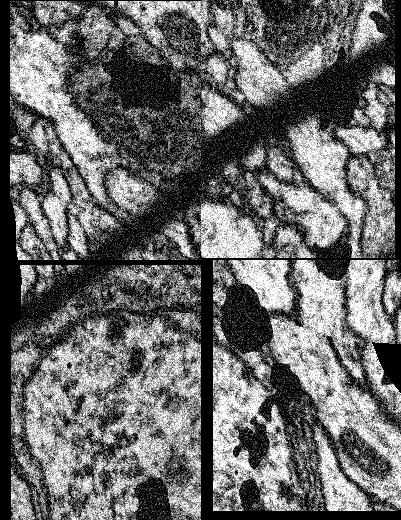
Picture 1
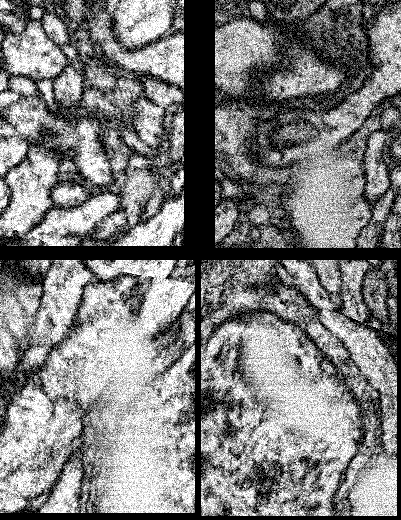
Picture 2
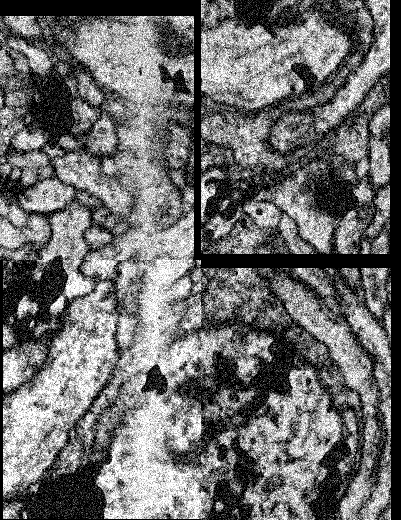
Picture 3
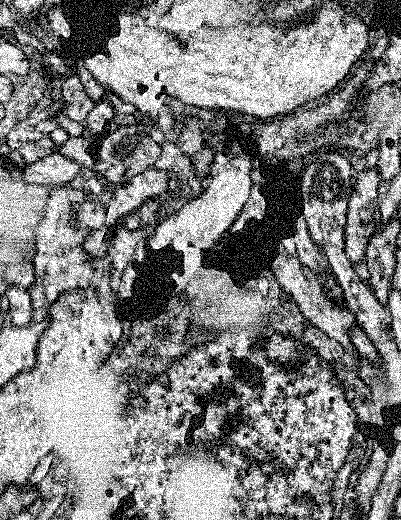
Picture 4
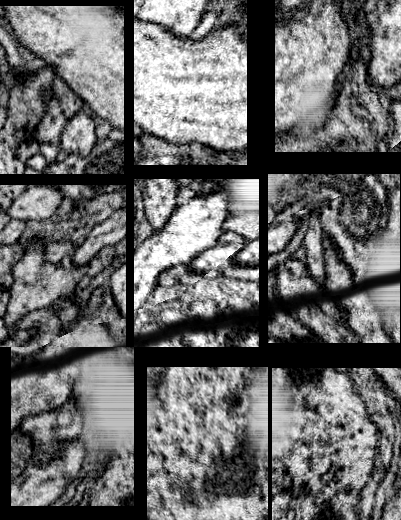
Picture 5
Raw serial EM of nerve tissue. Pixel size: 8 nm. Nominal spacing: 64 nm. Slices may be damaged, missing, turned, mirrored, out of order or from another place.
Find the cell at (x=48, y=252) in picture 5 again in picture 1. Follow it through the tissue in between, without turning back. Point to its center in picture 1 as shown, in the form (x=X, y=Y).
(x=282, y=166)

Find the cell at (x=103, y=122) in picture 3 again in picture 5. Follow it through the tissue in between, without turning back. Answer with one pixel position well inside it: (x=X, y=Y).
(x=79, y=135)

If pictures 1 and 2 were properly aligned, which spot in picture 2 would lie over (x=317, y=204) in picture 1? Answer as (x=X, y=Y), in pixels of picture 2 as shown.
(x=42, y=226)

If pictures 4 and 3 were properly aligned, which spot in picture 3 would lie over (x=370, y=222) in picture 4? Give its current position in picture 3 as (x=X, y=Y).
(x=364, y=218)

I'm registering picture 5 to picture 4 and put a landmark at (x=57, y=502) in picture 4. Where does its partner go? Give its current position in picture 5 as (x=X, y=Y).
(x=87, y=466)

